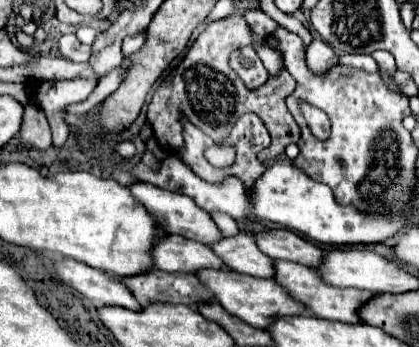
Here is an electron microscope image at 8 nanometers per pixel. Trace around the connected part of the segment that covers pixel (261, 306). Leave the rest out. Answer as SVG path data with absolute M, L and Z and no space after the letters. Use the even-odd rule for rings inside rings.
M198 271L198 279L218 295L218 303L226 307L232 315L240 317L248 325L256 329L268 329L276 319L280 317L292 317L292 315L308 315L308 309L304 303L298 303L282 285L278 285L274 279L258 279L250 275L242 275L236 271Z

